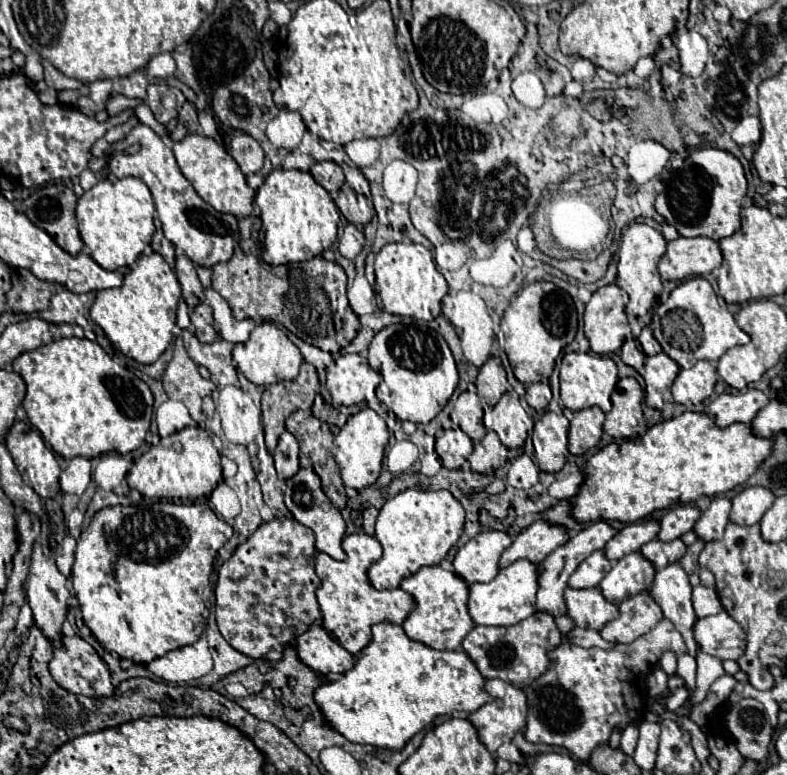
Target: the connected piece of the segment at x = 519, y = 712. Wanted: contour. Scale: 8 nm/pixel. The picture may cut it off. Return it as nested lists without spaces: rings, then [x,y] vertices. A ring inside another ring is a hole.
[[[487,679],[485,689],[487,689],[487,693],[491,697],[495,697],[495,701],[491,701],[485,707],[469,713],[467,721],[471,721],[475,725],[475,729],[479,733],[479,741],[487,747],[487,751],[495,753],[499,745],[509,743],[517,731],[525,729],[527,705],[525,705],[525,693],[521,689],[517,689],[517,687],[513,687],[511,683],[503,681],[503,679]]]

